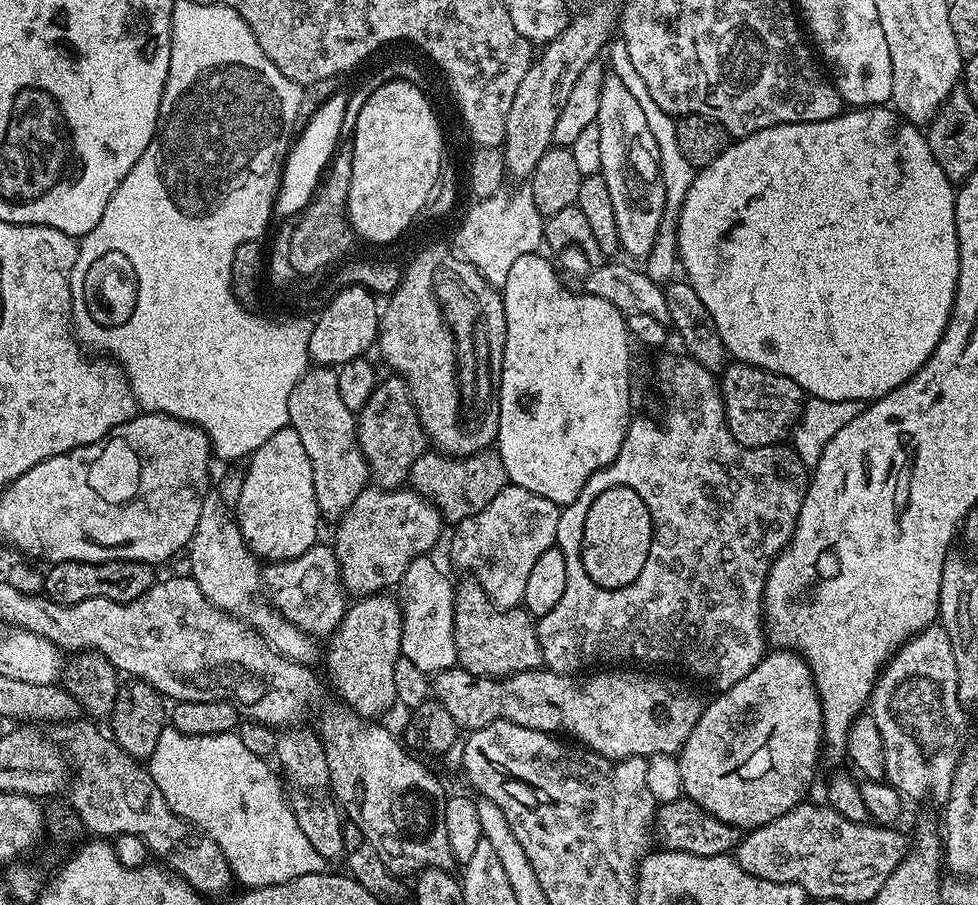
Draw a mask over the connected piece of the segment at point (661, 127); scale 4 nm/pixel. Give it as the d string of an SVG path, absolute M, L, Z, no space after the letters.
M616 38L611 41L606 52L606 60L610 65L611 75L622 78L622 83L630 89L630 94L638 101L638 106L642 106L642 110L646 113L646 122L650 126L650 134L654 134L654 142L658 146L662 186L666 186L666 206L660 223L660 235L667 238L671 232L673 235L680 227L680 207L686 198L686 194L690 194L690 186L696 177L697 169L692 168L690 162L686 162L686 158L682 155L682 149L678 147L676 120L669 116L666 110L662 110L662 106L658 106L658 102L654 102L654 97L650 95L646 82L642 82L638 70L634 70L634 62L630 62L630 54L626 50L626 42L623 38Z

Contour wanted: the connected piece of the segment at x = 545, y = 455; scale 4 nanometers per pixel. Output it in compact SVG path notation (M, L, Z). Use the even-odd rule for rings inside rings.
M535 251L516 259L502 289L506 346L498 385L500 413L494 448L500 453L511 483L563 506L582 494L582 486L594 473L616 460L633 415L632 352L628 349L625 314L605 298L564 288L561 273L540 255Z

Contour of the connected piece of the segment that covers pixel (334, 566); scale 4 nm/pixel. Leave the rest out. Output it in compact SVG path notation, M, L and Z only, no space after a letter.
M323 542L313 544L306 554L293 560L265 563L262 568L262 588L276 611L313 638L331 637L350 603L340 577L336 553Z

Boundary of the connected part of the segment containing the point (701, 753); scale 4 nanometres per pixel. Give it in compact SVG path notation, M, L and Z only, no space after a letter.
M769 651L742 682L713 697L703 705L690 738L686 738L678 753L683 795L714 818L741 830L760 828L782 818L796 804L805 803L816 780L816 763L820 756L822 760L824 715L812 671L800 653Z

